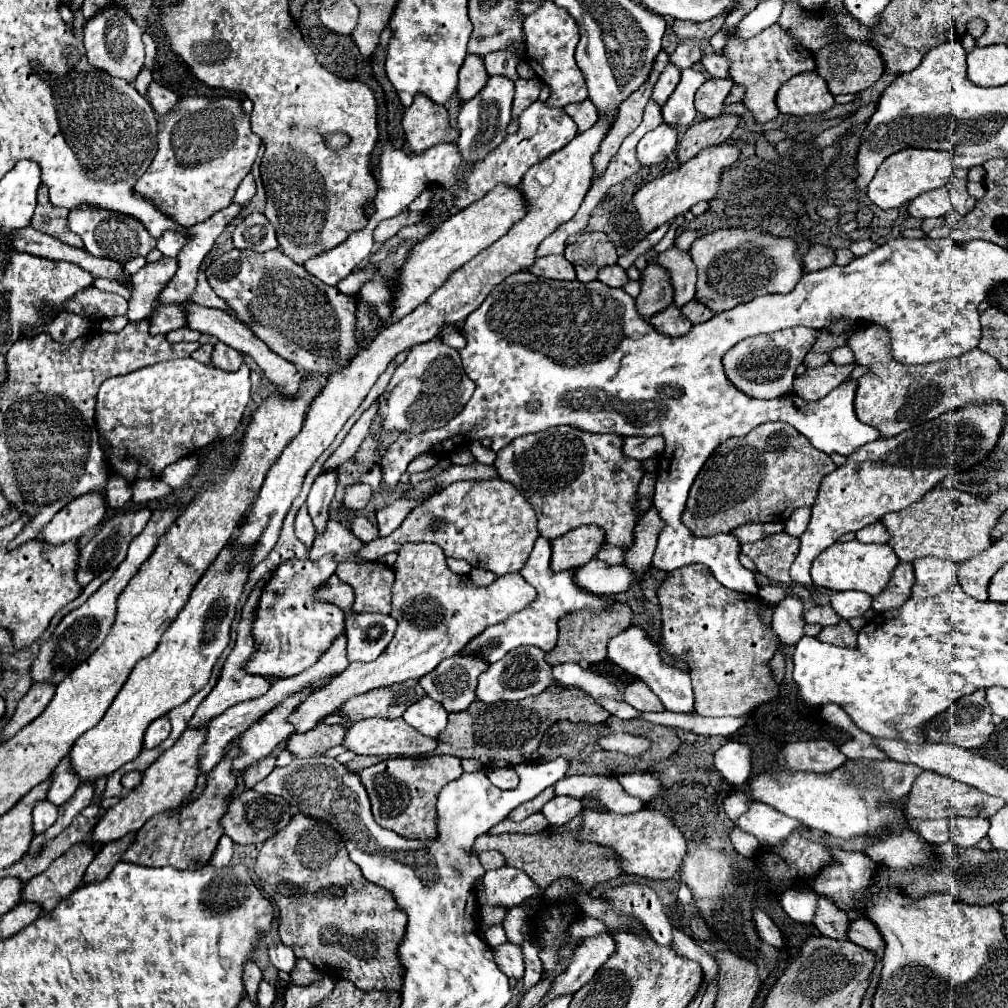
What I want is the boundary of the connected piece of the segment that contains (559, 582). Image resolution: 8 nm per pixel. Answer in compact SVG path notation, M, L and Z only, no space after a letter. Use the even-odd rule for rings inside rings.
M539 536L534 544L532 553L530 553L530 559L526 561L524 569L520 571L520 574L524 575L524 579L528 579L528 583L532 587L536 587L536 591L538 591L536 603L532 603L524 611L512 615L510 619L506 619L506 621L502 621L498 625L488 627L486 631L482 631L478 637L474 637L462 649L464 655L478 655L486 663L494 663L494 661L502 659L508 651L514 651L516 647L522 647L522 645L536 645L542 651L550 651L550 649L554 649L554 645L558 641L558 621L560 621L560 617L564 617L568 613L574 613L574 611L582 611L582 609L588 609L592 613L600 613L608 605L608 601L612 601L612 597L594 595L590 591L586 593L584 589L580 589L574 583L574 571L576 569L554 573L550 569L550 554L550 541Z

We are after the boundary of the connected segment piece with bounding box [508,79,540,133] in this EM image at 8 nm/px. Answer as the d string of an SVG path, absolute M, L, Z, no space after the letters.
M518 79L514 83L516 95L514 95L514 107L512 107L512 125L510 125L510 133L516 131L516 119L520 117L520 113L530 107L538 95L540 95L540 83L536 79Z

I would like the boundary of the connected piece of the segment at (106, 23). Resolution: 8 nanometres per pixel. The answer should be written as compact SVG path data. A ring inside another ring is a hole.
M106 9L86 21L84 27L84 47L88 61L106 71L108 75L126 79L126 83L132 83L138 73L144 67L144 43L142 43L142 29L130 19L130 15L124 9Z

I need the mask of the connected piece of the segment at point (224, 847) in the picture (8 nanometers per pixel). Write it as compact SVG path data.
M222 835L220 843L216 847L216 853L214 853L212 861L210 861L210 865L228 865L230 859L232 859L232 845L234 845L234 841L228 835Z

